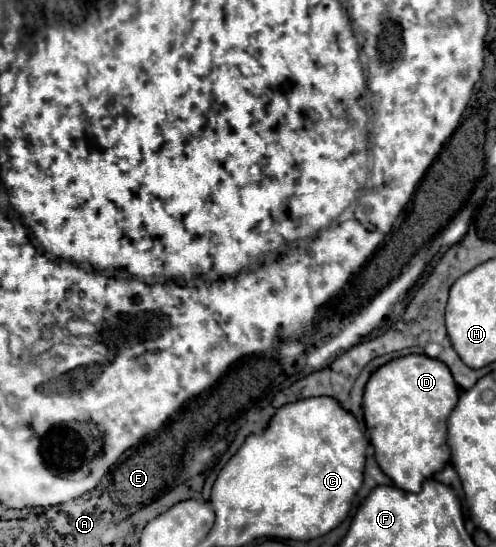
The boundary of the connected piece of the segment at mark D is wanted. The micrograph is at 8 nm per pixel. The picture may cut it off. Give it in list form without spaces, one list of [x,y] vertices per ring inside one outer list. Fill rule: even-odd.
[[[406,355],[382,365],[366,383],[364,391],[364,419],[370,443],[376,449],[376,461],[380,469],[402,491],[420,491],[422,481],[430,479],[436,471],[450,463],[450,449],[446,445],[446,421],[458,401],[458,385],[452,379],[450,369],[426,355]]]

